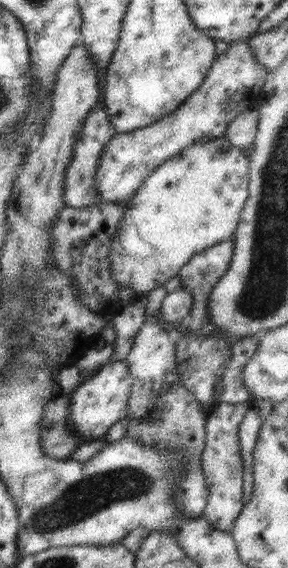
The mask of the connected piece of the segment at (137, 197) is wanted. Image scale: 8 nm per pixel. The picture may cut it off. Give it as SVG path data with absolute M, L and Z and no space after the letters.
M223 134L220 137L214 138L212 141L187 147L181 150L181 152L178 152L178 154L175 154L174 157L168 158L163 164L156 166L155 170L152 170L152 173L138 186L138 189L130 197L128 209L124 212L123 218L120 220L118 229L116 230L118 233L112 238L110 251L107 255L108 261L110 262L110 276L112 276L112 280L118 282L120 286L128 286L133 294L131 299L135 299L136 297L142 296L142 294L148 294L148 292L159 286L165 285L170 278L177 277L178 272L195 254L221 241L232 239L239 224L241 213L244 210L245 201L249 195L249 163L248 151L231 146L229 139Z

